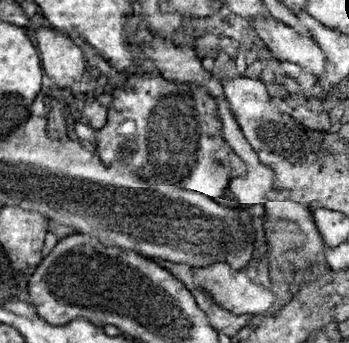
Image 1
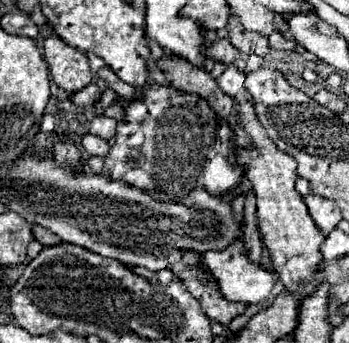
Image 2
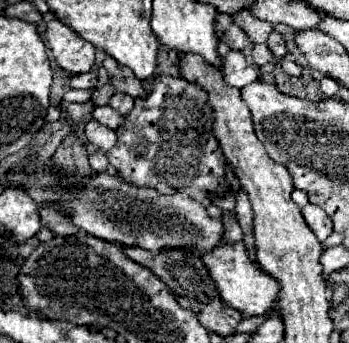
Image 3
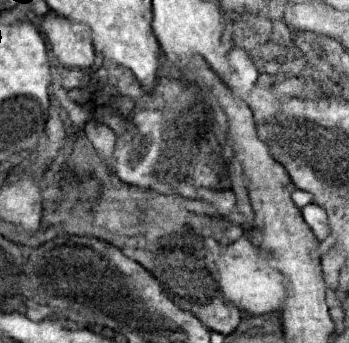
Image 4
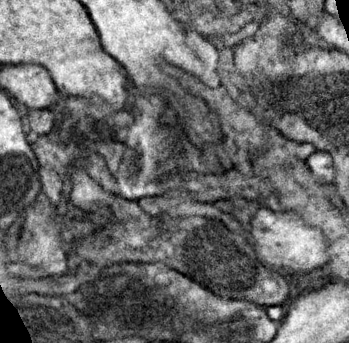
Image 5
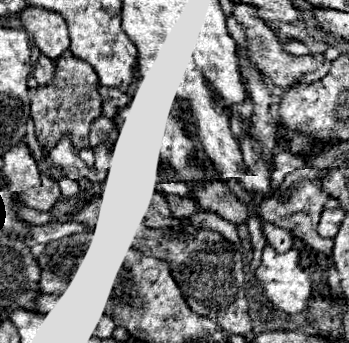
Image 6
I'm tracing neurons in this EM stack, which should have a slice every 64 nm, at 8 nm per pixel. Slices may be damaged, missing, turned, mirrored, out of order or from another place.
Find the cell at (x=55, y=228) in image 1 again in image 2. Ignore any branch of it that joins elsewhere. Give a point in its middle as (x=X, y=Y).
(x=47, y=238)

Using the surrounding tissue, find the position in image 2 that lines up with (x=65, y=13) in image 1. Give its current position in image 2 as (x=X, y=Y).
(x=73, y=24)

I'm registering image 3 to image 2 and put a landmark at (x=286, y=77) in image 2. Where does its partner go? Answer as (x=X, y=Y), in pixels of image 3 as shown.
(x=281, y=88)

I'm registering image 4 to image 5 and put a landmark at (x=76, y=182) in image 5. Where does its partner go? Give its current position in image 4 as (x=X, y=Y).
(x=79, y=146)

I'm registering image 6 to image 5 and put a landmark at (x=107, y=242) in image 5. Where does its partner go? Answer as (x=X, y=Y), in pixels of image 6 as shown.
(x=85, y=207)

